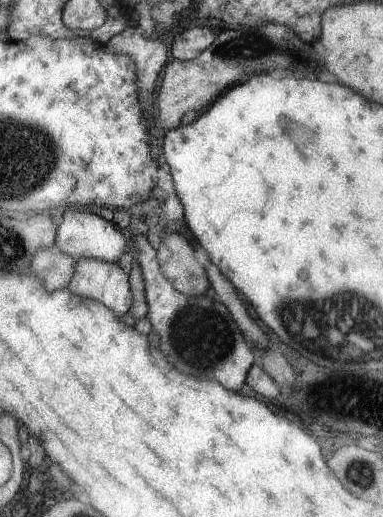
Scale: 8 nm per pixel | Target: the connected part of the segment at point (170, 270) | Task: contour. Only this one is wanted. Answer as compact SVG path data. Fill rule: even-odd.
M181 232L168 234L162 239L157 257L162 273L172 285L189 296L204 295L211 284L201 253L197 252Z

